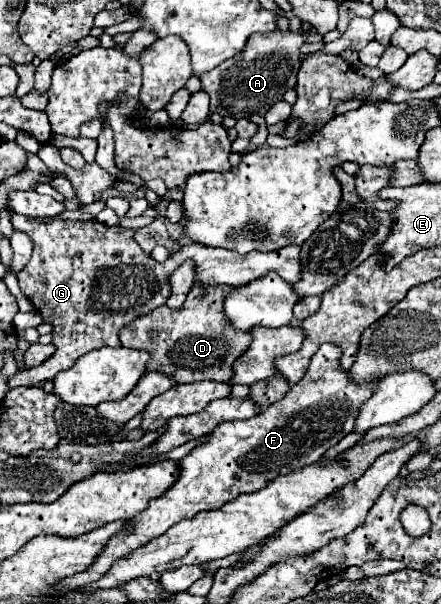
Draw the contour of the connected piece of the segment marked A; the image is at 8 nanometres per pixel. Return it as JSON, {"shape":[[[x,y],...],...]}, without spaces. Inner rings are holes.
{"shape":[[[274,30],[270,36],[250,36],[246,50],[238,56],[222,62],[218,68],[200,74],[202,90],[210,94],[210,112],[220,116],[232,116],[236,120],[252,114],[264,116],[284,92],[296,86],[296,74],[300,68],[300,46],[306,42],[306,34],[292,30]]]}

